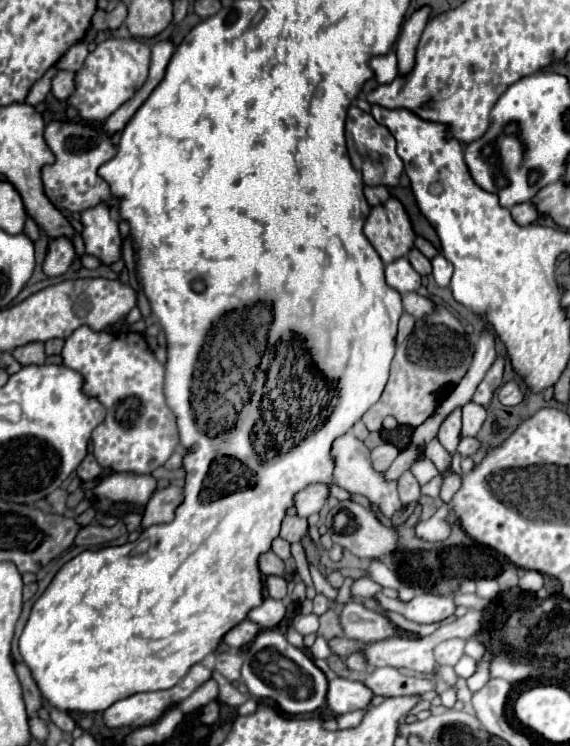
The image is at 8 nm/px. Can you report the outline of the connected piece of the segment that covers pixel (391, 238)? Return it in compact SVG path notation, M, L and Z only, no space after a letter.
M390 198L372 208L364 224L364 234L384 264L406 256L414 248L416 240L410 216L398 198Z

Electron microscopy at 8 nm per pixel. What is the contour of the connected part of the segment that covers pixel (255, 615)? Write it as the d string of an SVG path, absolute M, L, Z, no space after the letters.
M266 596L264 602L248 614L248 618L252 622L256 622L260 628L276 628L282 622L284 616L286 616L284 602L282 600L274 600L270 596Z

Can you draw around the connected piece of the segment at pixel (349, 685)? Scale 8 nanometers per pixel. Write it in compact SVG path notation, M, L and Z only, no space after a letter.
M334 678L328 684L328 708L340 716L352 710L364 710L370 706L374 694L368 692L368 686L358 682L358 680L348 680L348 678Z

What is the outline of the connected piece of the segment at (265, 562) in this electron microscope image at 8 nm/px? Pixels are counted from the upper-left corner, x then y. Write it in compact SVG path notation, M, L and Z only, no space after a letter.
M266 552L260 556L260 572L264 576L286 576L284 560L280 560L274 552Z

